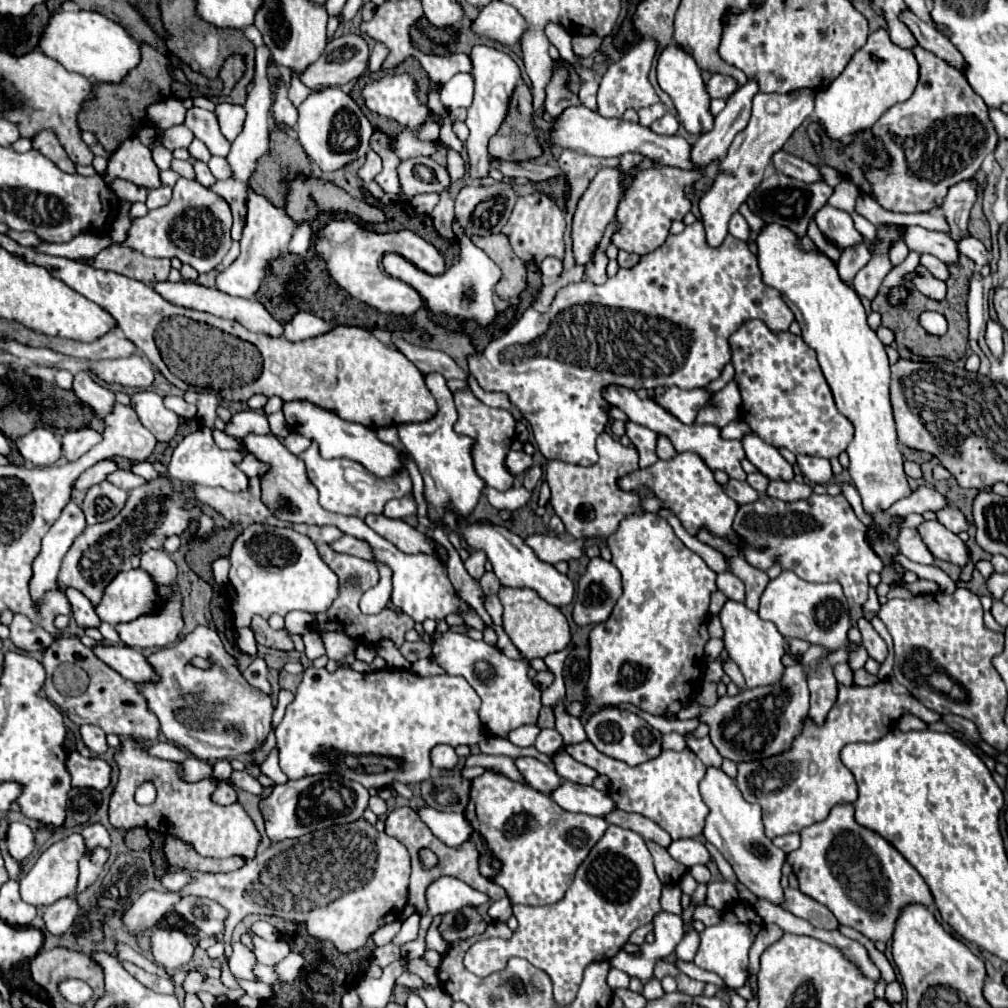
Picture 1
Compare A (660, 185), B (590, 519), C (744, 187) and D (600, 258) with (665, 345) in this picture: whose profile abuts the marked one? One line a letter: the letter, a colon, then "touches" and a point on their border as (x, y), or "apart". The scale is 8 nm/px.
A: touches (657, 247)
B: touches (581, 465)
C: touches (706, 238)
D: touches (594, 282)

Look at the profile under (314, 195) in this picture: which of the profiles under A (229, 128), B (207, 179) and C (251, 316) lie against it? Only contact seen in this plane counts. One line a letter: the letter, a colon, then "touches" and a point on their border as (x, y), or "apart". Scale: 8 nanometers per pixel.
A: apart
B: apart
C: apart

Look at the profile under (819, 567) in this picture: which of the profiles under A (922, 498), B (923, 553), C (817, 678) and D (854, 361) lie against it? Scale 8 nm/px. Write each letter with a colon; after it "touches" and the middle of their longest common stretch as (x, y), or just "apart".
A: apart
B: apart
C: apart
D: touches (873, 548)

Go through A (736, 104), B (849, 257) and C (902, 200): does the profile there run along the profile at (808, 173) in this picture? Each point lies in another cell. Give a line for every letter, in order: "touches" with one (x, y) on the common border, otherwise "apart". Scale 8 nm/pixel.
A: apart
B: apart
C: apart

